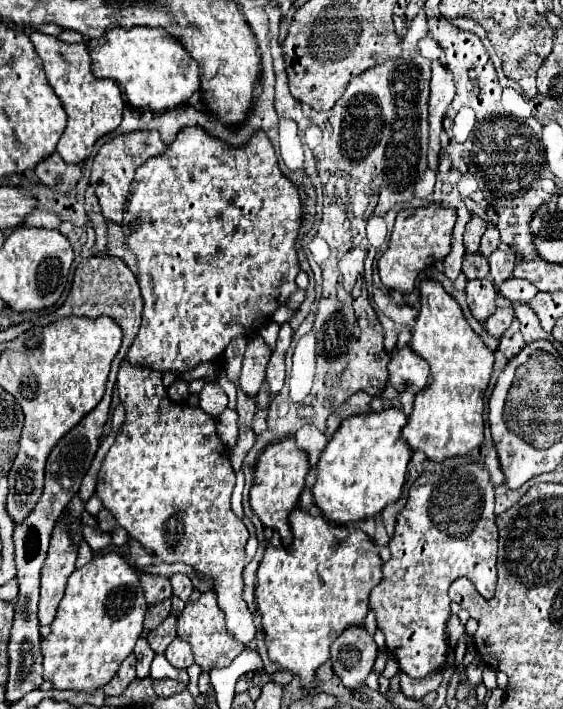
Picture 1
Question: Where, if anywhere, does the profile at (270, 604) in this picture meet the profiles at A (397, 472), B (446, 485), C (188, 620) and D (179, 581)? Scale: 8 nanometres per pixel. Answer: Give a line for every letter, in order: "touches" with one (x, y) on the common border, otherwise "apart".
A: touches (336, 523)
B: touches (374, 586)
C: apart
D: apart

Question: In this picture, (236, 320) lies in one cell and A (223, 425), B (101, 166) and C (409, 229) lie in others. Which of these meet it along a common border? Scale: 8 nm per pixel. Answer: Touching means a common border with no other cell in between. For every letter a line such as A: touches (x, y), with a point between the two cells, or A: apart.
A: apart
B: touches (134, 177)
C: apart

